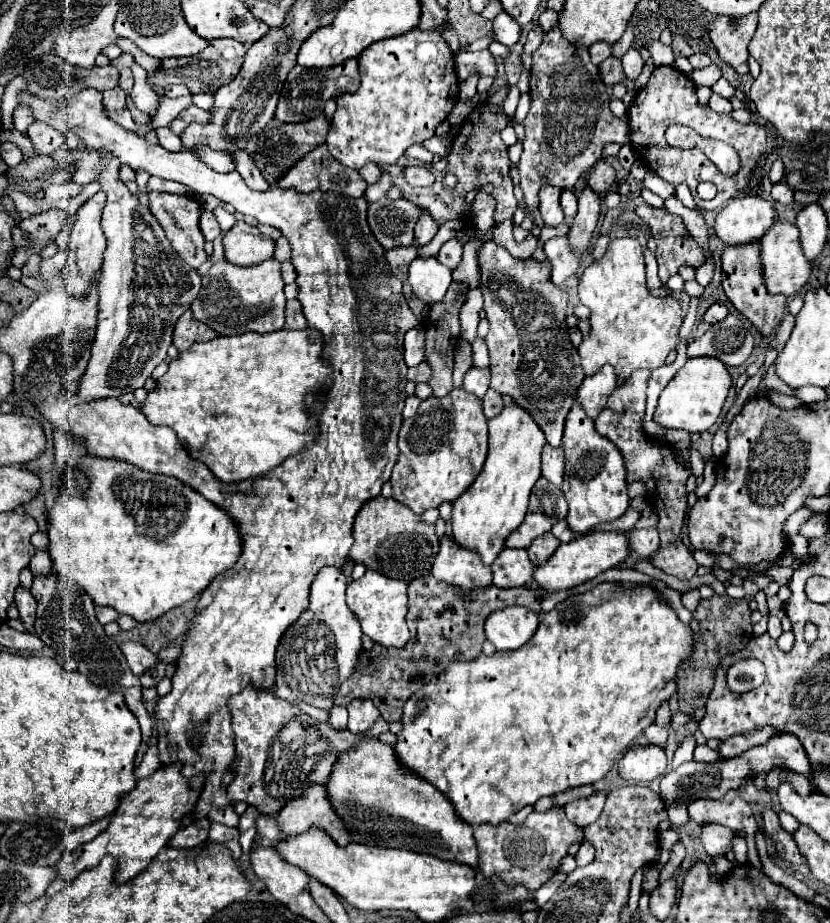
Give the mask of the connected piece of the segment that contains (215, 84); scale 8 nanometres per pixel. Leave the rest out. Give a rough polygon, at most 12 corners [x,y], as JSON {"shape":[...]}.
{"shape":[[213,40],[187,58],[163,60],[149,84],[217,92],[243,66],[247,48]]}

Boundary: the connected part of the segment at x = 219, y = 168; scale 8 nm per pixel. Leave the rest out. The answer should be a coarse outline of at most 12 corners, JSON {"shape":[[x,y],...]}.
{"shape":[[195,146],[199,158],[219,173],[235,170],[235,162],[221,150]]}

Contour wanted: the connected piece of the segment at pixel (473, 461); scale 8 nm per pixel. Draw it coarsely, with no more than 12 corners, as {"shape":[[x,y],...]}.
{"shape":[[453,388],[403,420],[393,498],[455,502],[487,458],[479,398]]}

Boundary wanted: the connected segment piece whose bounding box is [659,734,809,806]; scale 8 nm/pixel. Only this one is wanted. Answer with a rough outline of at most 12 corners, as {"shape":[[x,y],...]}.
{"shape":[[775,734],[737,758],[687,762],[661,778],[659,798],[717,800],[759,774],[809,778],[793,734]]}

